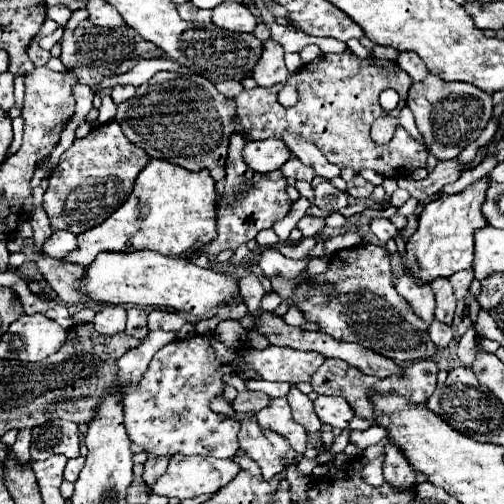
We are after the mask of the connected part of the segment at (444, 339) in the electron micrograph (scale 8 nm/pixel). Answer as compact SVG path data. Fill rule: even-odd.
M434 319L434 321L430 323L428 333L430 333L430 339L436 343L438 349L444 349L444 347L454 339L452 325L448 325L448 323L440 323L438 319Z

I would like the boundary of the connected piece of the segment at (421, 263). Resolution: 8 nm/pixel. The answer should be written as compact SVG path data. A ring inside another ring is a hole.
M488 177L478 179L456 195L442 195L436 201L424 205L418 217L418 229L406 245L406 259L402 261L406 271L416 275L420 283L430 283L436 277L450 277L456 271L470 269L474 263L474 231L486 227L480 207L486 201L486 189L490 185Z

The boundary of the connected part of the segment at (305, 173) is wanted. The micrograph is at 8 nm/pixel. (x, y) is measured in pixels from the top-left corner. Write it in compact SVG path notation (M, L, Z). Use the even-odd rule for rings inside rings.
M290 157L282 167L280 167L280 173L286 177L286 179L294 179L294 181L312 181L314 179L314 171L310 171L302 161L298 161L296 157Z

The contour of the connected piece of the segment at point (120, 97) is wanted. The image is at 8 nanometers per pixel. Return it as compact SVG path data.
M116 85L116 87L112 87L112 99L114 99L114 103L116 105L120 105L120 103L124 103L126 99L130 99L130 97L134 97L136 95L136 87L134 85Z

